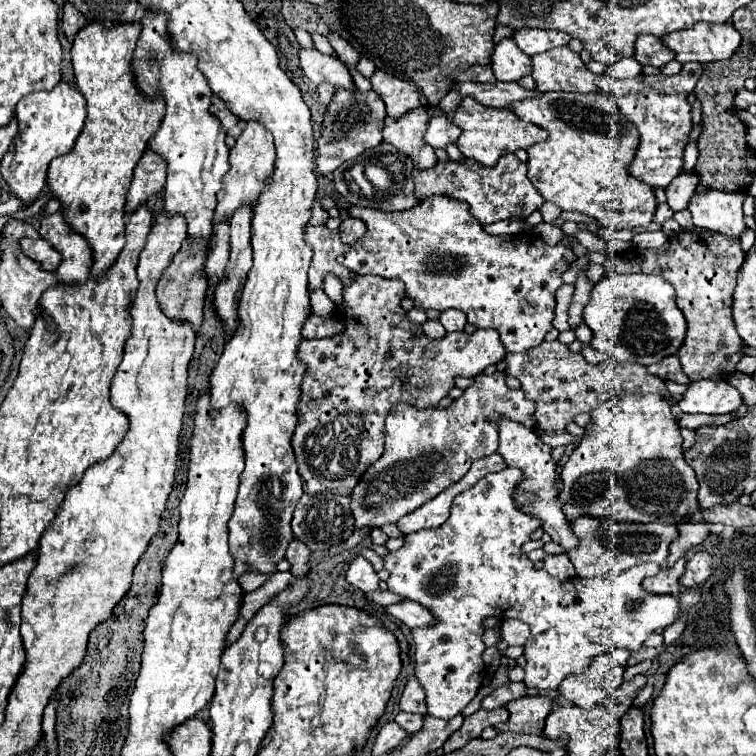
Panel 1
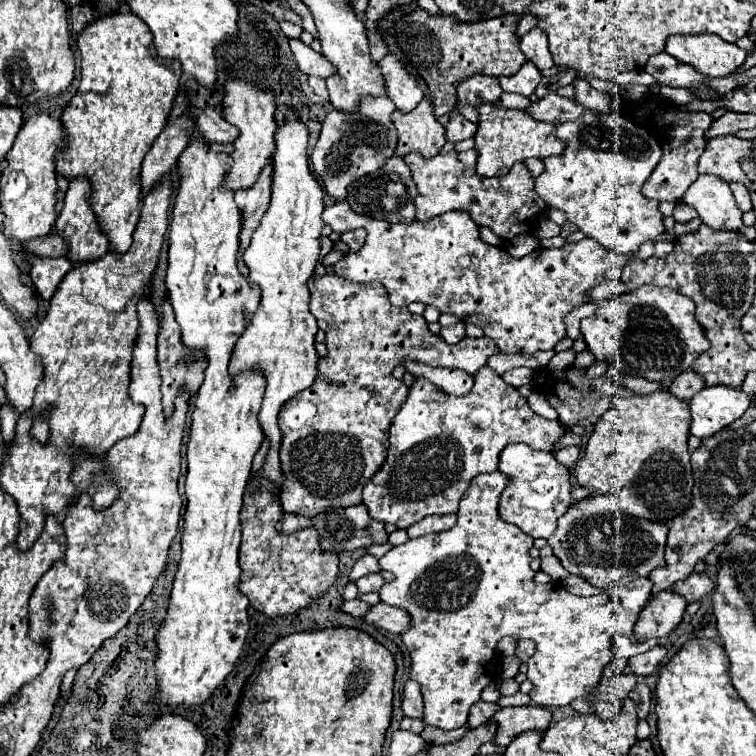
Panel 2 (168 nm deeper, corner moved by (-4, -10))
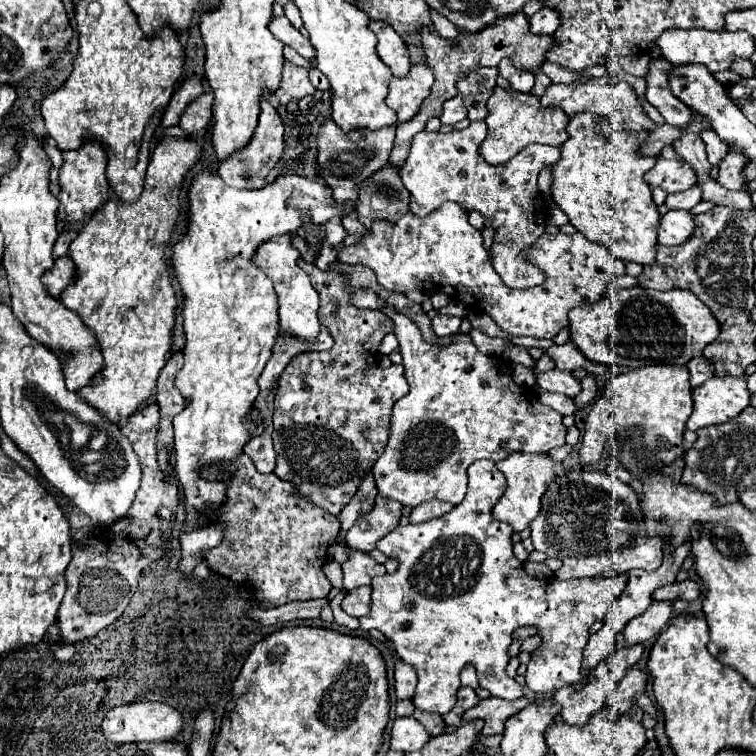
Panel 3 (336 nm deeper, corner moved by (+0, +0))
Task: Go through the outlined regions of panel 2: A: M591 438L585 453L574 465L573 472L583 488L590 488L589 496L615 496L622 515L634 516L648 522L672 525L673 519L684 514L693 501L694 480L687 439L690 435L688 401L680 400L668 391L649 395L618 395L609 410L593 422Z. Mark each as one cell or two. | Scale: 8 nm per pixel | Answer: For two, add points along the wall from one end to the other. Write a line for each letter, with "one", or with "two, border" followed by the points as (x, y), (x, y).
A: one

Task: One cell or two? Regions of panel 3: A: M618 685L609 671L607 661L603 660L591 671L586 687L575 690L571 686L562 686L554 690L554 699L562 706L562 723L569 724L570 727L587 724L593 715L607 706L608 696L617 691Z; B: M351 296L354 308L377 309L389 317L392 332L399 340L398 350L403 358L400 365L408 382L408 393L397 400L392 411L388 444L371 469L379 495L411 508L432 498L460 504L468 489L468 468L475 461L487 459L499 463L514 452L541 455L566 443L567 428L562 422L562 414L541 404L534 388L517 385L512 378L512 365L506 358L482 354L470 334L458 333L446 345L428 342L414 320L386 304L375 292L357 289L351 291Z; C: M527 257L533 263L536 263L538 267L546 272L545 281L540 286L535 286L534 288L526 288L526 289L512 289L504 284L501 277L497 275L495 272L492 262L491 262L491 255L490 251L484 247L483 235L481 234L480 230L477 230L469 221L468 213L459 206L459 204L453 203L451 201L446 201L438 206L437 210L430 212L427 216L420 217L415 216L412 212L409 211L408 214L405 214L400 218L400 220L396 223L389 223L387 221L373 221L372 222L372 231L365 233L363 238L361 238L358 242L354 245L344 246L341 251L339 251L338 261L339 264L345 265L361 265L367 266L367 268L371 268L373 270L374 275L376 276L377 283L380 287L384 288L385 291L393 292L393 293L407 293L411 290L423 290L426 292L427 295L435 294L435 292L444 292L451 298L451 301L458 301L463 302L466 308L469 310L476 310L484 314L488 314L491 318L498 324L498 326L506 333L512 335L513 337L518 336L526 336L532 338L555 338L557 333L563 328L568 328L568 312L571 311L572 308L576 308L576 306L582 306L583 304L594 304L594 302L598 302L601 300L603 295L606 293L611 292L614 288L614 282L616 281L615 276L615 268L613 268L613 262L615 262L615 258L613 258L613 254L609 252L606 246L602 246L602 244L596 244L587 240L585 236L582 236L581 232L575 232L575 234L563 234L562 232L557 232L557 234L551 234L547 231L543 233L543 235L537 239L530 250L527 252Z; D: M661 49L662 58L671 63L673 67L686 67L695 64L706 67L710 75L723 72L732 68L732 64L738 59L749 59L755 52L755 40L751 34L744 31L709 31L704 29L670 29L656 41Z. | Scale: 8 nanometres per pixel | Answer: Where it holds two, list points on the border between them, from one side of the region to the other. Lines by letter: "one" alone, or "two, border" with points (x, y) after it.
A: one
B: one
C: one
D: one

